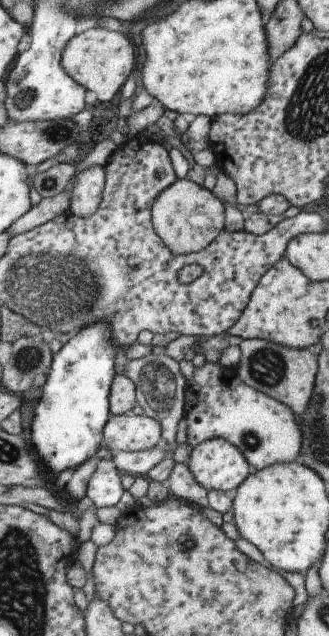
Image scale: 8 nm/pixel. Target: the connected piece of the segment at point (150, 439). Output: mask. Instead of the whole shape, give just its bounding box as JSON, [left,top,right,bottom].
[101,412,162,453]

